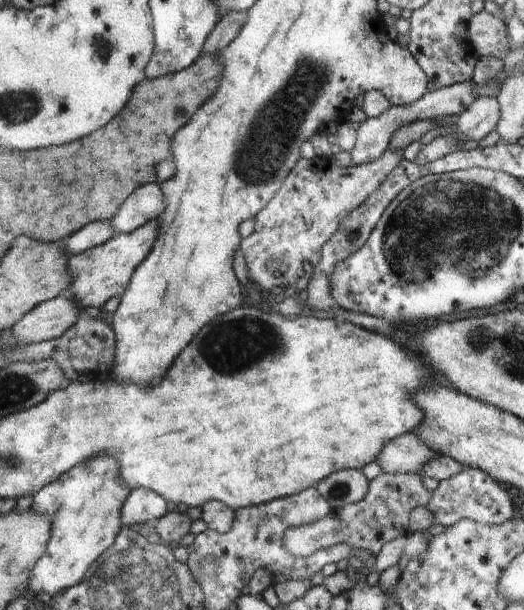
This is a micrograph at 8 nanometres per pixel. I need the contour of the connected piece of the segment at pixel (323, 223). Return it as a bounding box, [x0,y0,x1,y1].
[241,148,404,293]

